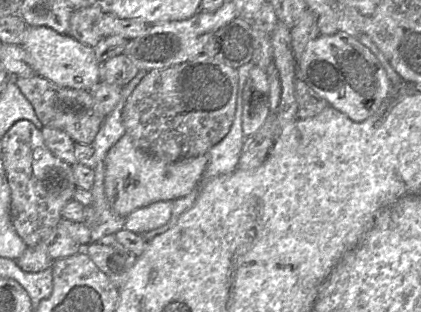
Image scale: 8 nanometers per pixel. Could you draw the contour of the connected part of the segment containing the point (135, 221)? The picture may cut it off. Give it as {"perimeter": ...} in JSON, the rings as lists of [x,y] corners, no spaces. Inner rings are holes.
{"perimeter":[[[158,201],[139,208],[125,218],[125,229],[136,234],[165,225],[171,218],[173,201]]]}

